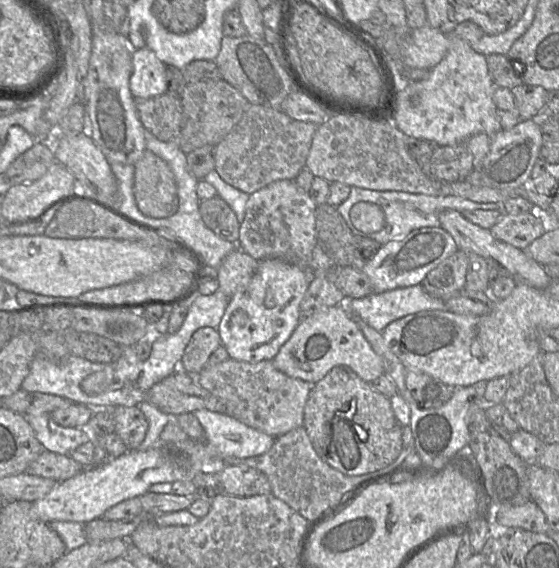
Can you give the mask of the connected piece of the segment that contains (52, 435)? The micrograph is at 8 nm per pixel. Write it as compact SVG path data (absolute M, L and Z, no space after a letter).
M49 413L24 415L44 450L70 455L78 446L91 440L86 428L67 428L55 423Z

